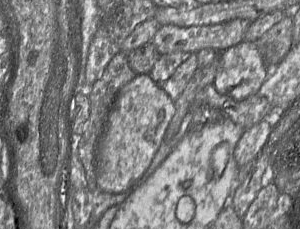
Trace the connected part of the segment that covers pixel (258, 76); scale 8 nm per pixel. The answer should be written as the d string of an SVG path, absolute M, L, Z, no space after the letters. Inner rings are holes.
M242 41L220 53L219 64L213 85L216 90L235 100L244 100L259 92L268 77L268 67L264 62L256 42Z

